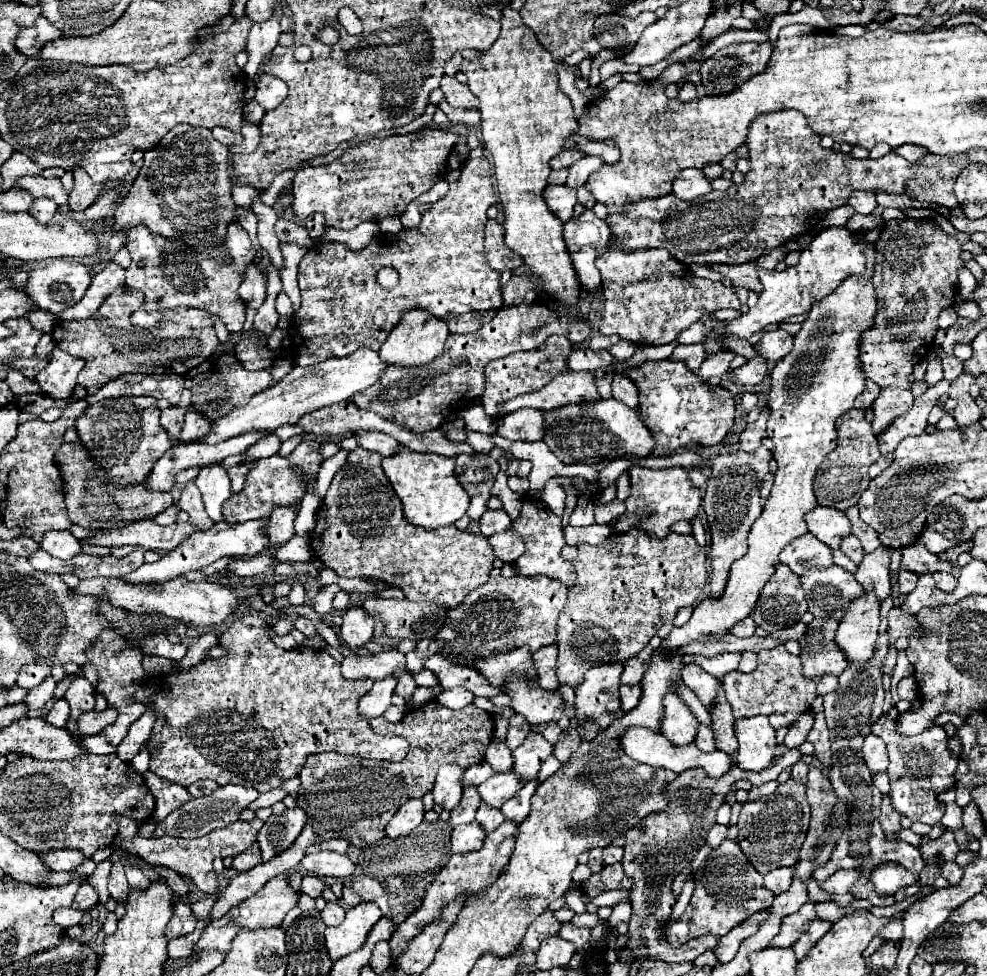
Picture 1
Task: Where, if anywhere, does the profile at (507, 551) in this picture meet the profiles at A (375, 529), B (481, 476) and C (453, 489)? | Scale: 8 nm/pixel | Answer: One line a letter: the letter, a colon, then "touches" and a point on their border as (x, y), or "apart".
A: touches (491, 547)
B: apart
C: apart

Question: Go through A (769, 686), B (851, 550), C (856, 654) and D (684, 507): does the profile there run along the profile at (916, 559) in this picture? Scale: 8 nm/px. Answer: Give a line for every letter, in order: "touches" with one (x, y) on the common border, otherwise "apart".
A: apart
B: apart
C: apart
D: apart

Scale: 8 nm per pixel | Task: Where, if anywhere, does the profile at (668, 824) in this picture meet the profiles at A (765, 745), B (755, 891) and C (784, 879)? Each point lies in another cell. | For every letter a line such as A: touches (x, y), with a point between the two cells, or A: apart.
A: touches (751, 770)
B: touches (687, 941)
C: apart

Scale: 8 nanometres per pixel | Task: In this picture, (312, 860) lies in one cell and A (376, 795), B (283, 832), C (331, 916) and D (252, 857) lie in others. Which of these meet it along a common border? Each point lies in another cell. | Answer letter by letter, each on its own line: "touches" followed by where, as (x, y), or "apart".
A: touches (301, 858)
B: apart
C: apart
D: apart

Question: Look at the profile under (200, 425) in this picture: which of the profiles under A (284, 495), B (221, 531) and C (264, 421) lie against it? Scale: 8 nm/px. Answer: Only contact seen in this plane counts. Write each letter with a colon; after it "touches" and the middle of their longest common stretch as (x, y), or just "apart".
A: apart
B: apart
C: touches (206, 433)

